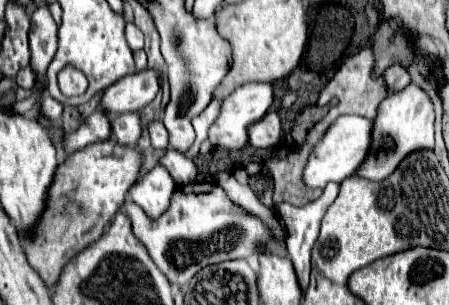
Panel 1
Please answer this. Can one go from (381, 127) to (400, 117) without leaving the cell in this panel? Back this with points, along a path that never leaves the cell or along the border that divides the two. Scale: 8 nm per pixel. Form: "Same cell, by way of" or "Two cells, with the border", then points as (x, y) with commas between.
Same cell, by way of (390, 118)

